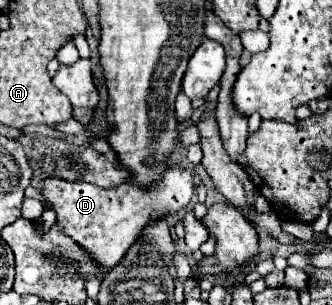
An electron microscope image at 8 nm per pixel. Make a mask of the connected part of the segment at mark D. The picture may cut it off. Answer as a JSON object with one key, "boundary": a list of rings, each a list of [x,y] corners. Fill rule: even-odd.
{"boundary":[[[180,165],[166,167],[162,177],[148,187],[140,187],[136,183],[122,183],[120,187],[102,189],[92,183],[72,183],[72,181],[60,179],[60,177],[48,177],[42,185],[42,195],[46,197],[50,207],[56,211],[56,217],[58,217],[60,225],[64,227],[64,233],[70,235],[76,243],[80,243],[94,259],[100,261],[100,267],[106,267],[106,269],[112,269],[114,265],[118,265],[122,261],[124,253],[140,239],[140,235],[144,233],[144,229],[148,225],[156,223],[158,219],[176,215],[180,209],[188,207],[188,203],[192,199],[192,191],[194,191],[192,171],[186,167],[180,167]]]}

